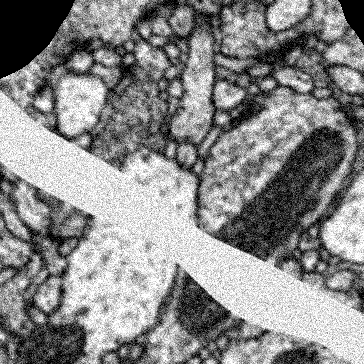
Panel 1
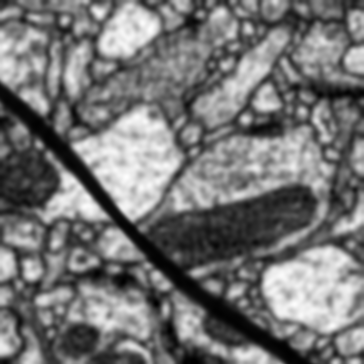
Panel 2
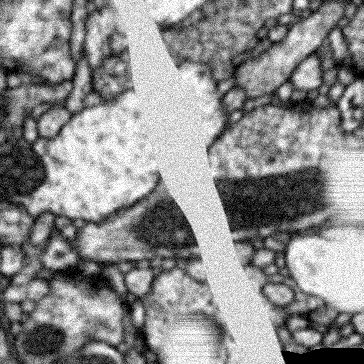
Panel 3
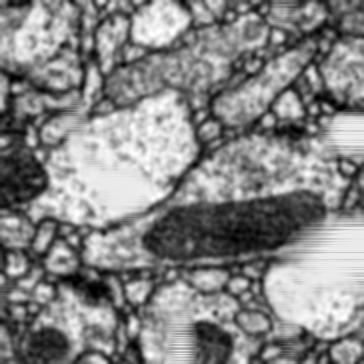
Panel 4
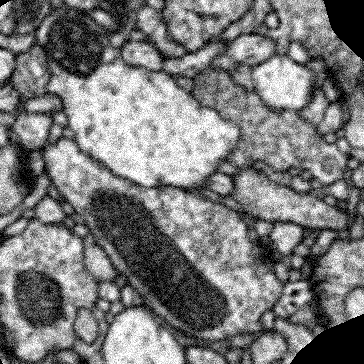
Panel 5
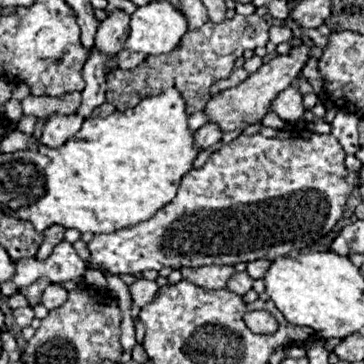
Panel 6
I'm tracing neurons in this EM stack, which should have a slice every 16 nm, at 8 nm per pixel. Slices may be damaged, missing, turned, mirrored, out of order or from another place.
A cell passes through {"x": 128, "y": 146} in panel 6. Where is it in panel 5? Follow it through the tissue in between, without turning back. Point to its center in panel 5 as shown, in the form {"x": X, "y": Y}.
{"x": 141, "y": 126}

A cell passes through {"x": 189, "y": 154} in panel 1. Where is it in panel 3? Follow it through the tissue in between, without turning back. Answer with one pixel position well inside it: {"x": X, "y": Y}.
{"x": 233, "y": 100}

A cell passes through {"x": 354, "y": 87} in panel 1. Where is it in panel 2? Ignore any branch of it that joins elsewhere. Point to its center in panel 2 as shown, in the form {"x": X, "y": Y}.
{"x": 363, "y": 156}

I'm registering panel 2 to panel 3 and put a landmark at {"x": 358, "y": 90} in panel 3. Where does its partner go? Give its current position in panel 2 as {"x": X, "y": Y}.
{"x": 324, "y": 106}

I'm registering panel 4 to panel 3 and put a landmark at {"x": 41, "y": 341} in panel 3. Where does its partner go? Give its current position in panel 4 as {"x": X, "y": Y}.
{"x": 45, "y": 343}

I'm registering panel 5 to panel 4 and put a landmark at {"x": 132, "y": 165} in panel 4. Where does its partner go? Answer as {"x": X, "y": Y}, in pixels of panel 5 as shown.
{"x": 150, "y": 139}

